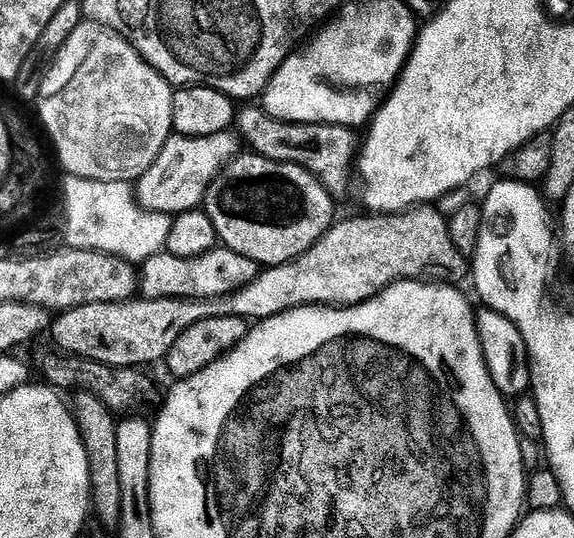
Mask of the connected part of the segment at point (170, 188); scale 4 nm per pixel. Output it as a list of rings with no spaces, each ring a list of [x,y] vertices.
[[[231,132],[200,138],[168,138],[161,152],[155,157],[154,164],[138,179],[138,202],[144,208],[172,216],[202,207],[211,181],[240,153],[239,146],[241,147],[240,139]]]

